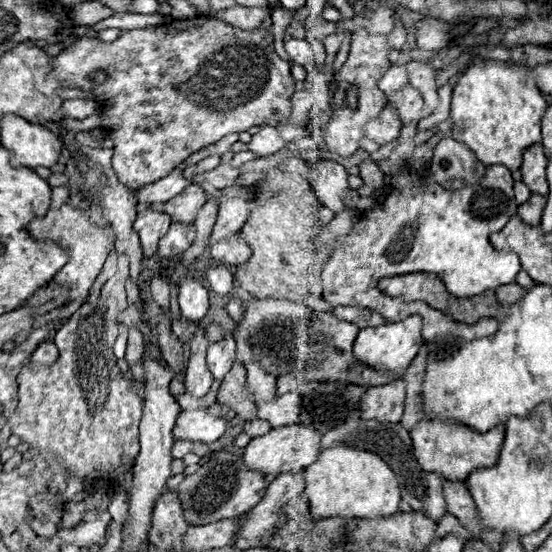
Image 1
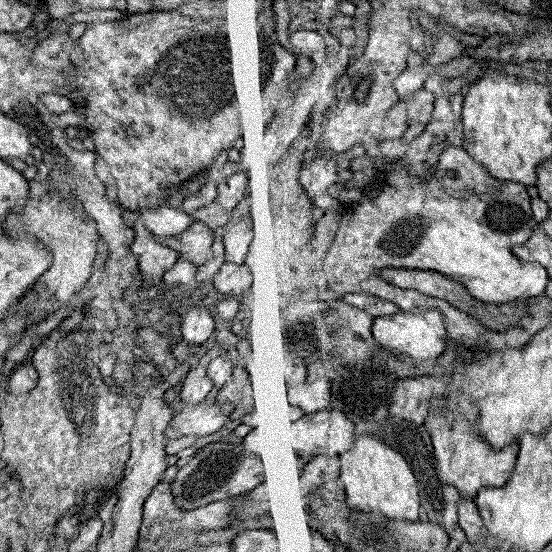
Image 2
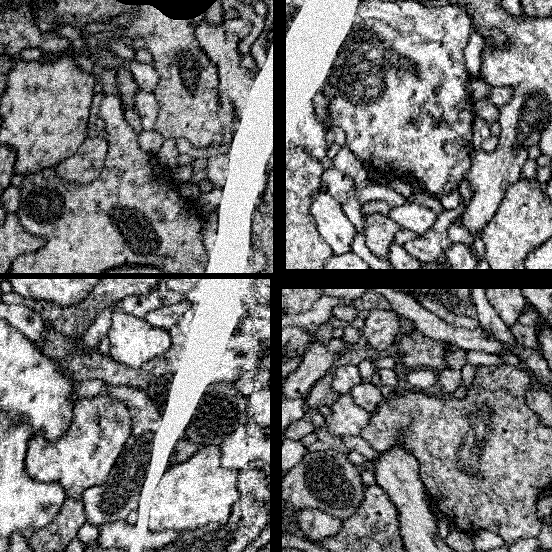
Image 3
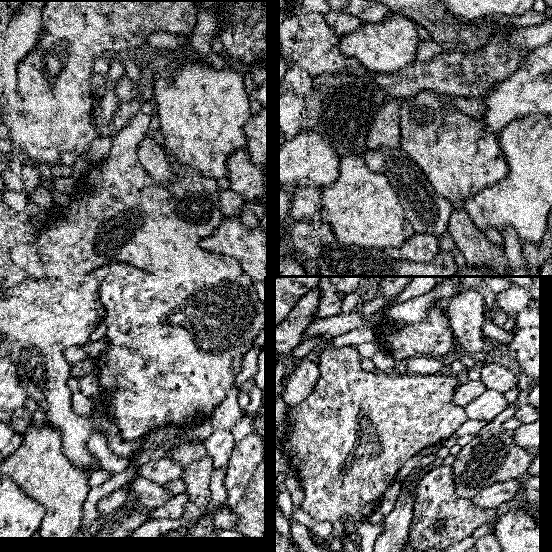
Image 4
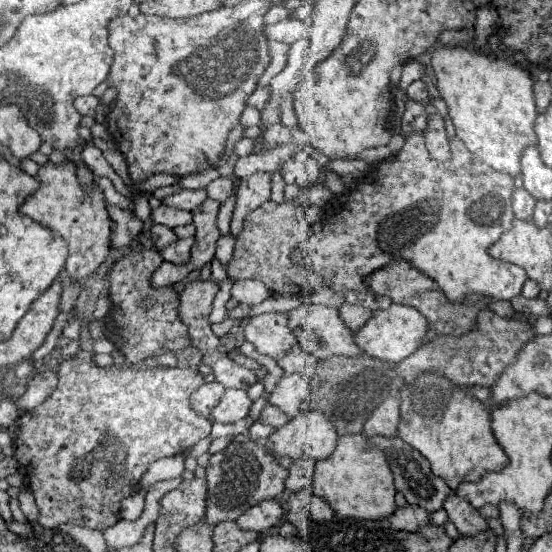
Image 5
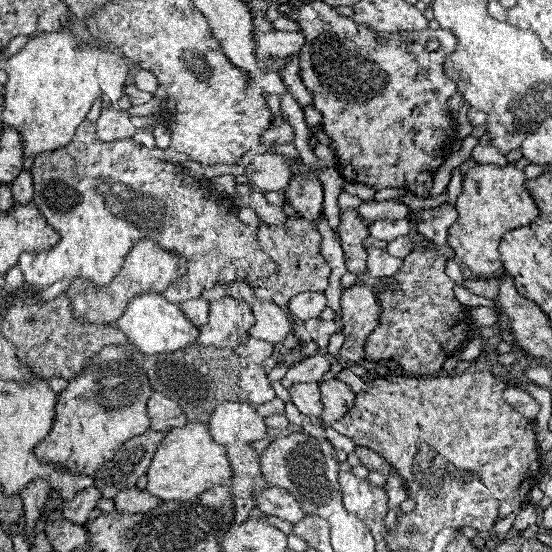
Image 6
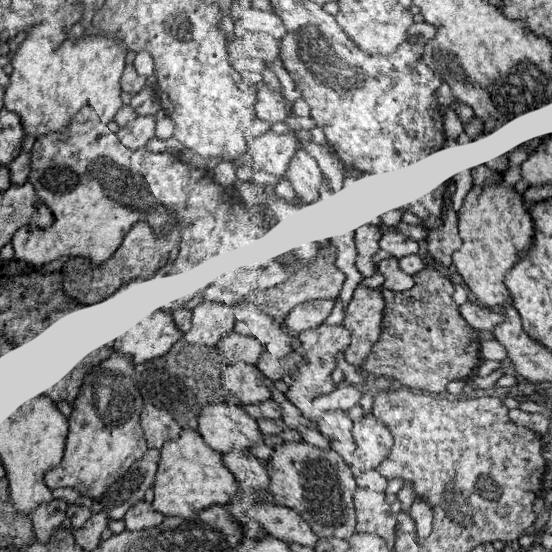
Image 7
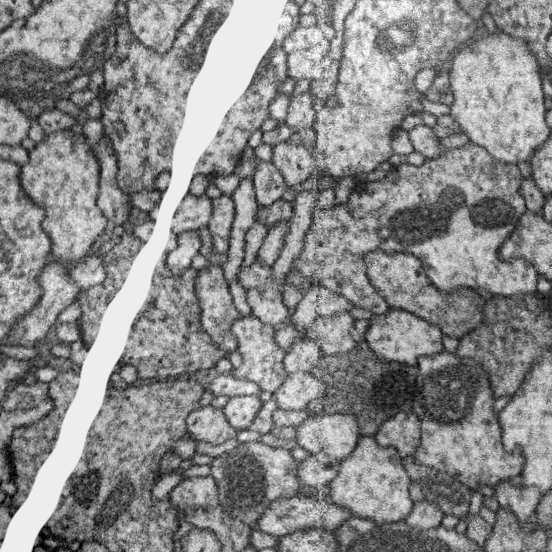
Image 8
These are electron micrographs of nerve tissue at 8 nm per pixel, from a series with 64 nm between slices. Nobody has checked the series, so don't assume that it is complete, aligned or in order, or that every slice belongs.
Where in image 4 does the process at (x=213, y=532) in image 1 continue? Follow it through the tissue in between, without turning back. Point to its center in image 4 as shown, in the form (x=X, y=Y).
(x=502, y=492)

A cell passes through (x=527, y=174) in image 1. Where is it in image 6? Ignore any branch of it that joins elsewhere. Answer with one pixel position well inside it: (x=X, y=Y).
(x=3, y=164)

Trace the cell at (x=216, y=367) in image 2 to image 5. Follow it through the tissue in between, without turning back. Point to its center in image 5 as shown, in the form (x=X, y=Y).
(x=231, y=376)

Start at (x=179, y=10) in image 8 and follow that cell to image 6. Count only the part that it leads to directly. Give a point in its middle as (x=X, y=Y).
(x=385, y=15)

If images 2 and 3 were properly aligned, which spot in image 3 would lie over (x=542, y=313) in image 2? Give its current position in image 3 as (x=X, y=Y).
(x=19, y=316)

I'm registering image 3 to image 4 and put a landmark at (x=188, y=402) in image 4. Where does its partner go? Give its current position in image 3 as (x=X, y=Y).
(x=389, y=153)

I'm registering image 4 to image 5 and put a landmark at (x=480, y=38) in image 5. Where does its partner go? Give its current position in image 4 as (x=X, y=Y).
(x=200, y=41)

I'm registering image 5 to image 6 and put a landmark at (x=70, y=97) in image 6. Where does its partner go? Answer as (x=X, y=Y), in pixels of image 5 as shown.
(x=470, y=111)

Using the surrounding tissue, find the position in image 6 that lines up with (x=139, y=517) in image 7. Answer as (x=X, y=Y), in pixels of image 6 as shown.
(x=131, y=497)

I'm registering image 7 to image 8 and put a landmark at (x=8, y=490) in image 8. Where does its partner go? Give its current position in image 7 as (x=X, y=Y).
(x=542, y=503)

